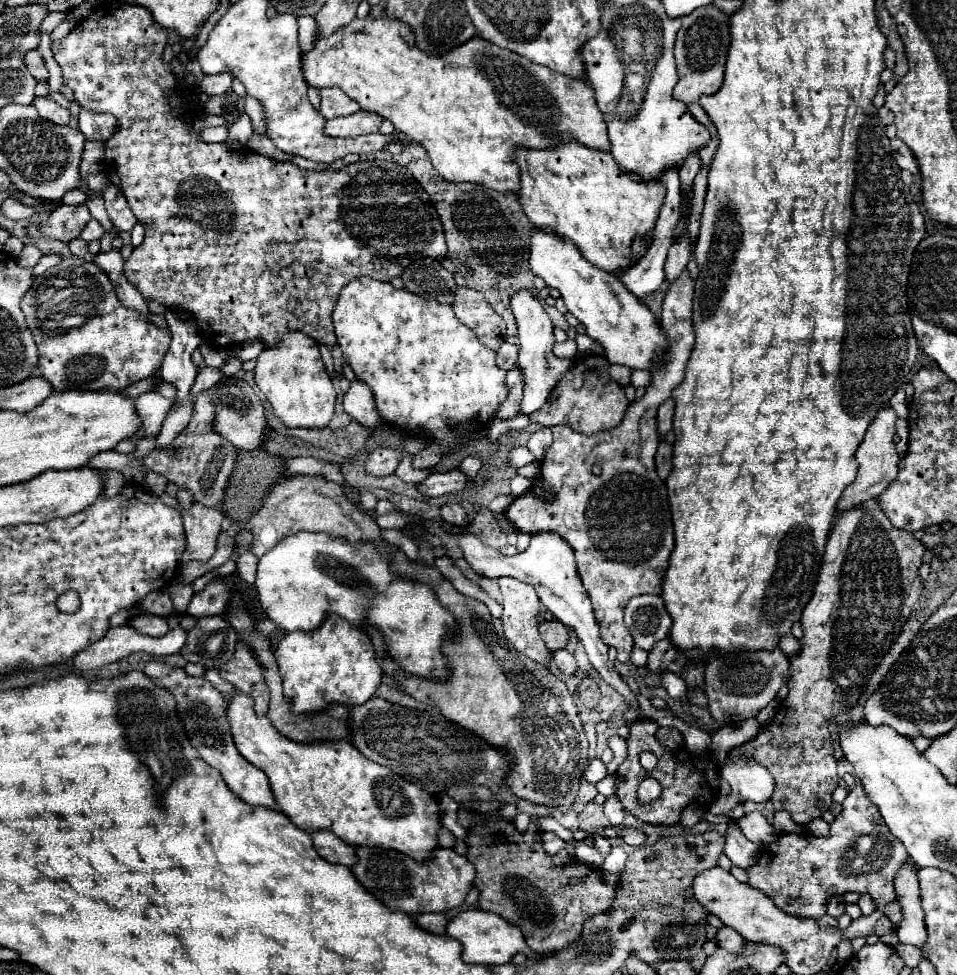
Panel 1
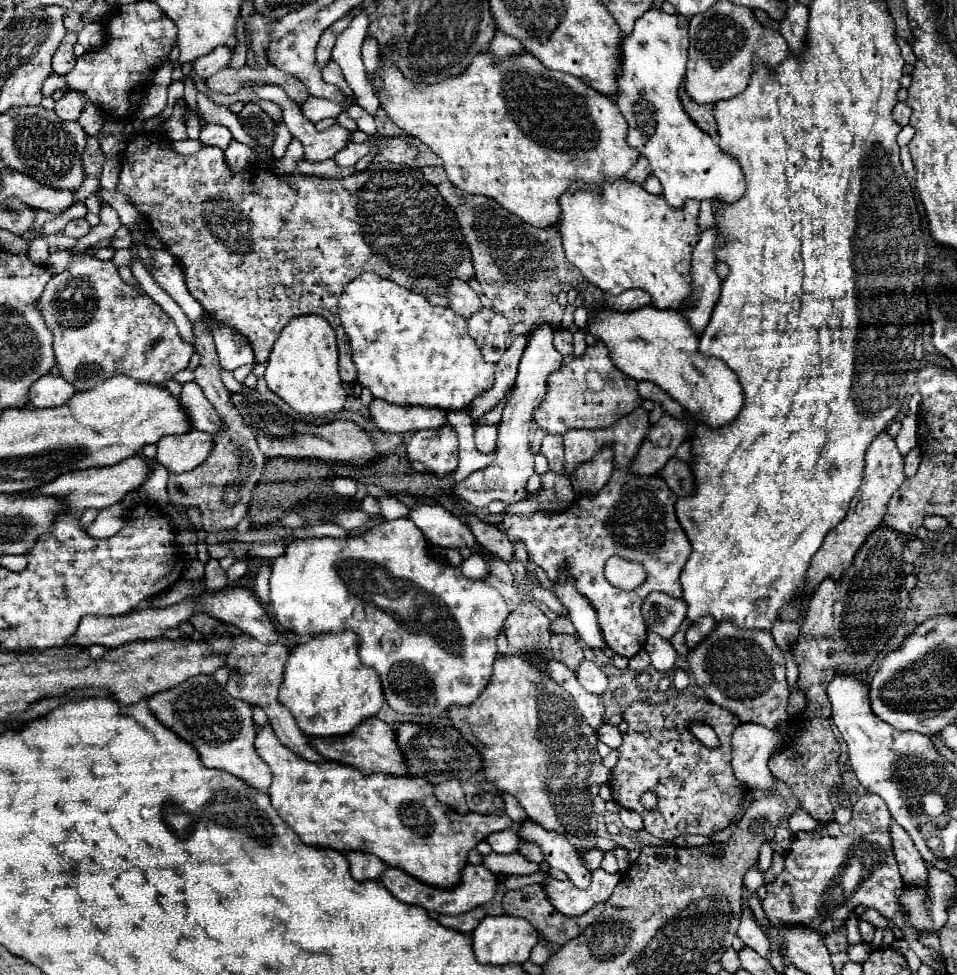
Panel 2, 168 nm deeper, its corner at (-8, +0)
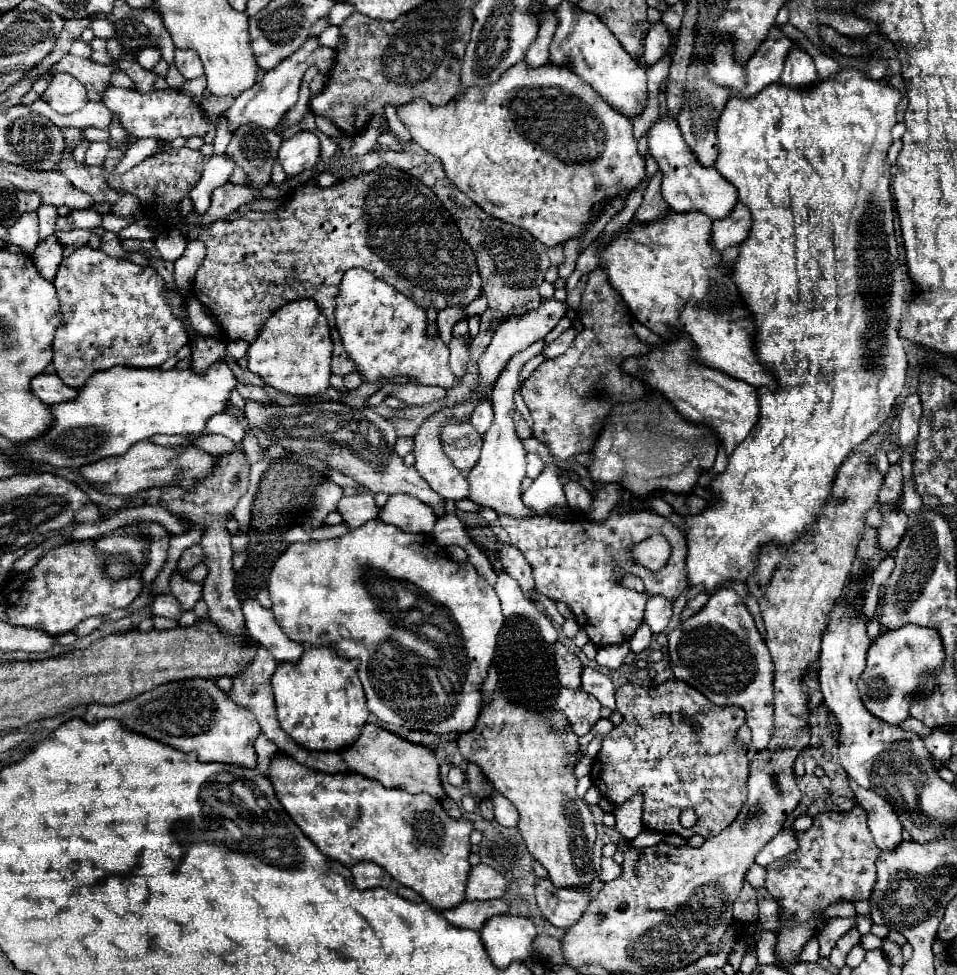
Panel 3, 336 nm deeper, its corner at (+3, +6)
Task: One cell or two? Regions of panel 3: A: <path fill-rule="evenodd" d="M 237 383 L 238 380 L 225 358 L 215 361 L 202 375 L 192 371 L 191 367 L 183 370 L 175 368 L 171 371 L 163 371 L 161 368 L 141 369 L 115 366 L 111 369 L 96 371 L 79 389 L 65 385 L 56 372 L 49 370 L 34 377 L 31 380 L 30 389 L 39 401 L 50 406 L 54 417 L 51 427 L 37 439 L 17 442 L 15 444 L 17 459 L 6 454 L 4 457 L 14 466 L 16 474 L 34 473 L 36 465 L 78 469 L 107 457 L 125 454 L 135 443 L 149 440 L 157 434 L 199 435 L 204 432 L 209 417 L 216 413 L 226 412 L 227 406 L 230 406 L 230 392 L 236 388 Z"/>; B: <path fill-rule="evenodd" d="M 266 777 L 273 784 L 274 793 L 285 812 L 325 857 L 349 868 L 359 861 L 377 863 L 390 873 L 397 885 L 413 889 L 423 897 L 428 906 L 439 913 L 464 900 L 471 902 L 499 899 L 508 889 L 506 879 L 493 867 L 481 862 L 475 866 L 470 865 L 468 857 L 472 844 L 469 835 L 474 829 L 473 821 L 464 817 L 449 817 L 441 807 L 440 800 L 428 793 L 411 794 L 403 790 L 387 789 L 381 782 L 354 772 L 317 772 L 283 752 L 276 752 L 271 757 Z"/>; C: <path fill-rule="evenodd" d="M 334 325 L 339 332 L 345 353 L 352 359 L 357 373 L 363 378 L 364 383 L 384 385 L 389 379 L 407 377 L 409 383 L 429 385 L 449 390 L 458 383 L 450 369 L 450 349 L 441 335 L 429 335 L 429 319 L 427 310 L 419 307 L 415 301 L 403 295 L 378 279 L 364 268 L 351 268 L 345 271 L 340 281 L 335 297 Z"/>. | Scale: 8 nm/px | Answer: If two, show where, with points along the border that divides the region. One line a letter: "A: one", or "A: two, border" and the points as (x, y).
A: two, border (77, 389), (76, 394), (71, 399), (56, 402), (50, 406)
B: two, border (471, 865), (466, 876), (464, 899)
C: one

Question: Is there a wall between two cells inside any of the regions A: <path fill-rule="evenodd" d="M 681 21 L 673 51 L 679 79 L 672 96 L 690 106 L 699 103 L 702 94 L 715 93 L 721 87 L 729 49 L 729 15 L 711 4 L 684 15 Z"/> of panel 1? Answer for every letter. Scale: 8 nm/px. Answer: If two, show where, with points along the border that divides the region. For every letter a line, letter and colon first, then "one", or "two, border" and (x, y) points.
A: one

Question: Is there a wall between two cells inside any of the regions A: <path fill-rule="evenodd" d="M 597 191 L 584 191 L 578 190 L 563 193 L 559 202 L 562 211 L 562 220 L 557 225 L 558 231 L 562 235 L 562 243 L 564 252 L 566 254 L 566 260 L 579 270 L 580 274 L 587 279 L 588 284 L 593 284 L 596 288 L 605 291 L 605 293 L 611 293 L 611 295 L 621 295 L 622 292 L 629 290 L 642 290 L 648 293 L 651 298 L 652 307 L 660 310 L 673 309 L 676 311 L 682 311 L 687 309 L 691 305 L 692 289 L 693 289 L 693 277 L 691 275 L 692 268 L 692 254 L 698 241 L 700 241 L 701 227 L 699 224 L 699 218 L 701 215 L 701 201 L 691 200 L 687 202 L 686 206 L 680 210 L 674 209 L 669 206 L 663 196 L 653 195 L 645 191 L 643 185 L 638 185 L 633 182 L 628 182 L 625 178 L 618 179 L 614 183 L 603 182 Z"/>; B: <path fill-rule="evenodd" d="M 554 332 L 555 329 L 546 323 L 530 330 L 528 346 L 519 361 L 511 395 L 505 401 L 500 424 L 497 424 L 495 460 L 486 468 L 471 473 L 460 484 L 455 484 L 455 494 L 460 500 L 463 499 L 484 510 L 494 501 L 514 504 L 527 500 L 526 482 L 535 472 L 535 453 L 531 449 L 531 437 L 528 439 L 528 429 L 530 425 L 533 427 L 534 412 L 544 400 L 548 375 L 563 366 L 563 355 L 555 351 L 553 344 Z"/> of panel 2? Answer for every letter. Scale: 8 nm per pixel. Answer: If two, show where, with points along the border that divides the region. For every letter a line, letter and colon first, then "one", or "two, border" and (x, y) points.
A: one
B: one

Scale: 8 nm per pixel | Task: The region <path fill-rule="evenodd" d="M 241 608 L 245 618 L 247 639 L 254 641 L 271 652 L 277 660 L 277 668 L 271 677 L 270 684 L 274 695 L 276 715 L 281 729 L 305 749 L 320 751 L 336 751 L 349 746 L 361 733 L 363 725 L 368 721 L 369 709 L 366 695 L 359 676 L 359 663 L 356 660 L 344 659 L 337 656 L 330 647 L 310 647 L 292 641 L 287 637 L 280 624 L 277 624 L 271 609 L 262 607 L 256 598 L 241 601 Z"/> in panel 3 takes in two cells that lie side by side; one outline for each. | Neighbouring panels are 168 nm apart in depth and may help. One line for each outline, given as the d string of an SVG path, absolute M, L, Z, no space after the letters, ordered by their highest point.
M256 598L242 600L241 608L249 641L265 647L277 662L297 662L301 658L304 644L287 637L280 624L276 623L271 609L262 607Z
M306 646L297 662L278 662L270 684L281 729L305 749L338 752L357 739L368 721L359 663L337 656L330 647Z

